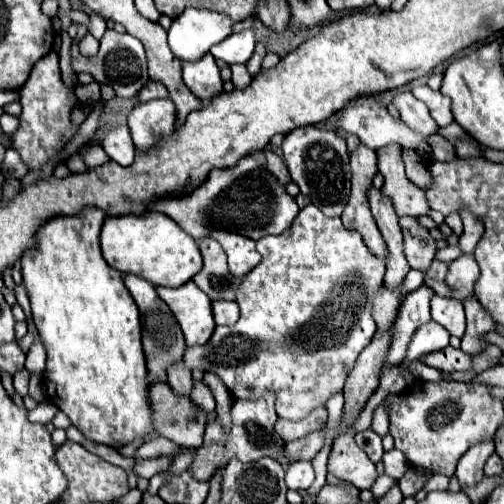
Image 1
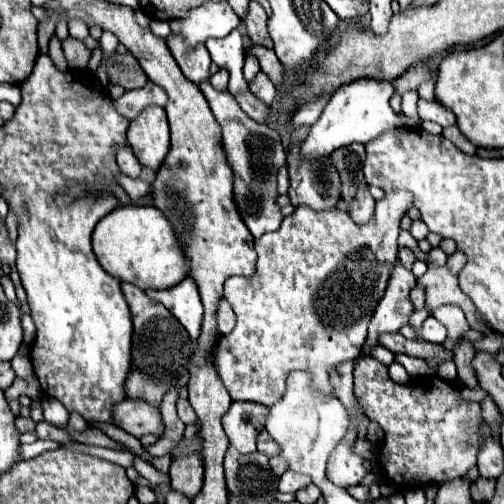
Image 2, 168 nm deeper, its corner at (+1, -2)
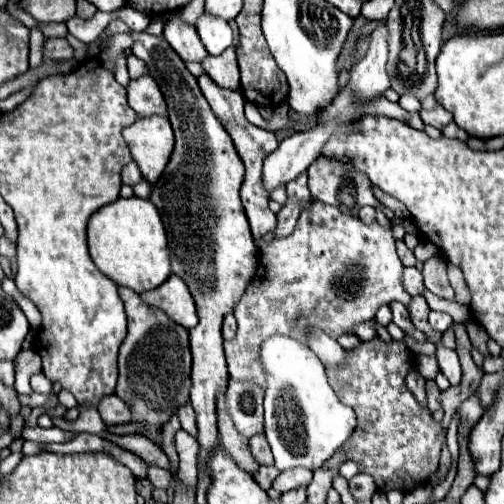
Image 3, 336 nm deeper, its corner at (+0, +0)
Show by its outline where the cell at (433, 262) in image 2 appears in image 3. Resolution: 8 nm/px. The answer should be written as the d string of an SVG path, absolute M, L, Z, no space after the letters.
M434 255L434 257L426 259L422 273L424 273L424 283L426 283L428 291L454 301L454 291L448 283L448 275L446 275L446 259L442 255Z

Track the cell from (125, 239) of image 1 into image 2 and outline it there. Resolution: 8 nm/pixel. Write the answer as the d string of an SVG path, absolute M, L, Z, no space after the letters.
M125 205L107 213L93 231L93 253L99 265L117 281L129 281L139 289L169 289L187 277L187 263L171 223L153 205Z

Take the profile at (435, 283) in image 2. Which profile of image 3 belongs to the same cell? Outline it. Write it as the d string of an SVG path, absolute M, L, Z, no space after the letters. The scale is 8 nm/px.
M406 267L404 269L404 287L410 295L422 295L424 293L424 277L416 267Z

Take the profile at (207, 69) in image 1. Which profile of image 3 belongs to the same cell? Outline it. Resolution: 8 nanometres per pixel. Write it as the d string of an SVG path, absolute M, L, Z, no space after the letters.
M170 19L164 25L164 39L170 43L170 47L182 57L182 61L196 61L202 63L202 59L208 57L208 51L204 49L198 31L180 19Z

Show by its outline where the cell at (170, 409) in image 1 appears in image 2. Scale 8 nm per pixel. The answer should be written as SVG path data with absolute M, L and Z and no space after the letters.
M123 399L121 403L113 405L111 419L115 427L121 427L133 437L143 437L147 433L163 435L163 421L161 413L139 399Z

